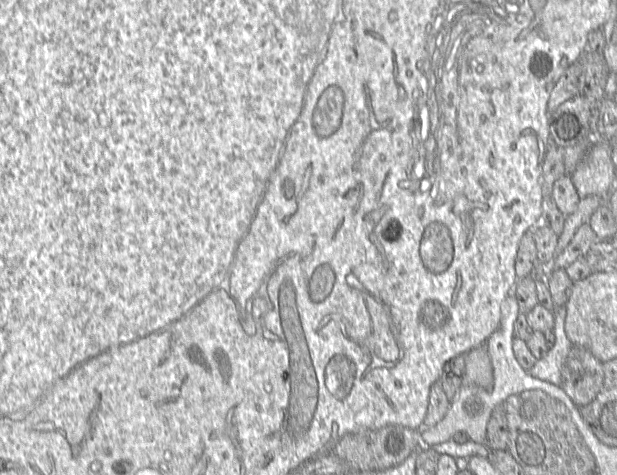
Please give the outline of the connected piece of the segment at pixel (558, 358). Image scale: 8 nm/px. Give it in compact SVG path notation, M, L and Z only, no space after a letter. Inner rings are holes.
M556 307L553 310L553 316L554 325L552 331L555 336L554 345L548 350L543 358L536 360L528 373L534 378L546 381L555 386L560 386L561 366L568 355L572 344L568 340L564 329L566 317L565 307Z

